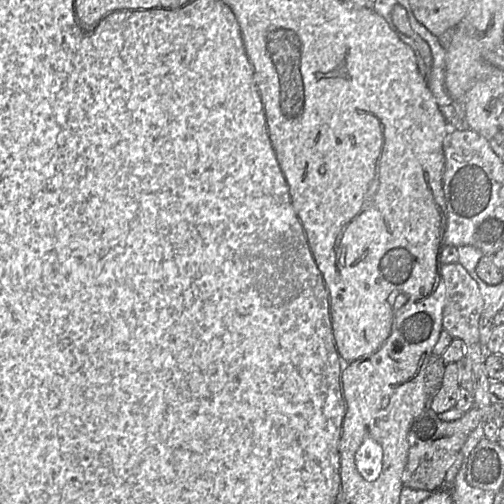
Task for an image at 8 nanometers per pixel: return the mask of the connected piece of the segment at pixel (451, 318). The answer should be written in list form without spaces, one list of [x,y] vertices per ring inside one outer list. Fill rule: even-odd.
[[[459,263],[441,264],[441,276],[446,290],[443,309],[443,329],[452,338],[460,339],[464,343],[465,353],[463,358],[470,361],[475,384],[480,384],[479,389],[474,391],[474,405],[489,405],[491,404],[488,393],[489,382],[484,366],[484,347],[481,345],[479,332],[479,321],[484,301],[478,284]]]

